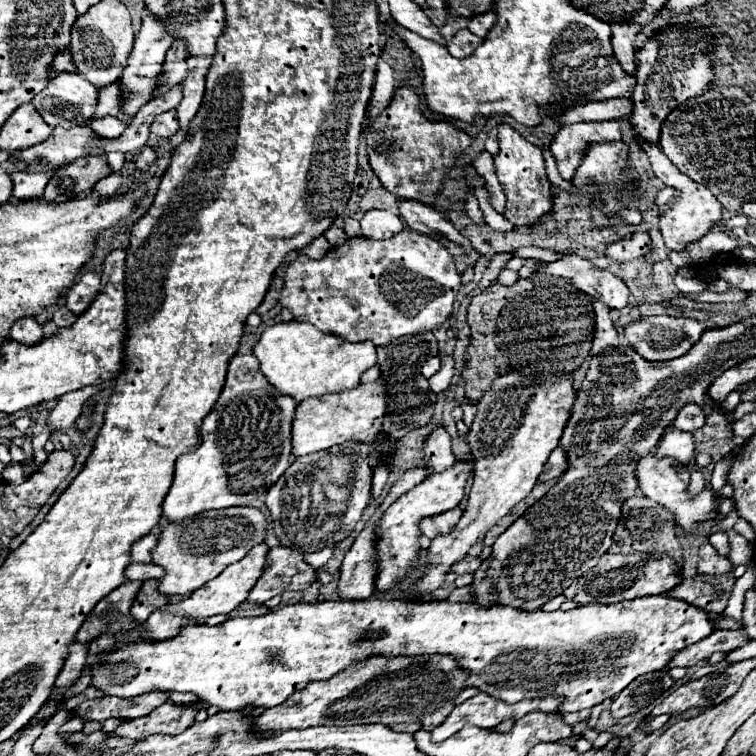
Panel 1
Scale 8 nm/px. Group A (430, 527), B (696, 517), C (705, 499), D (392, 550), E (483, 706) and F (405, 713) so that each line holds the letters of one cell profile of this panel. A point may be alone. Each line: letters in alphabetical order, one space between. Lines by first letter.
A
B C
D
E
F

